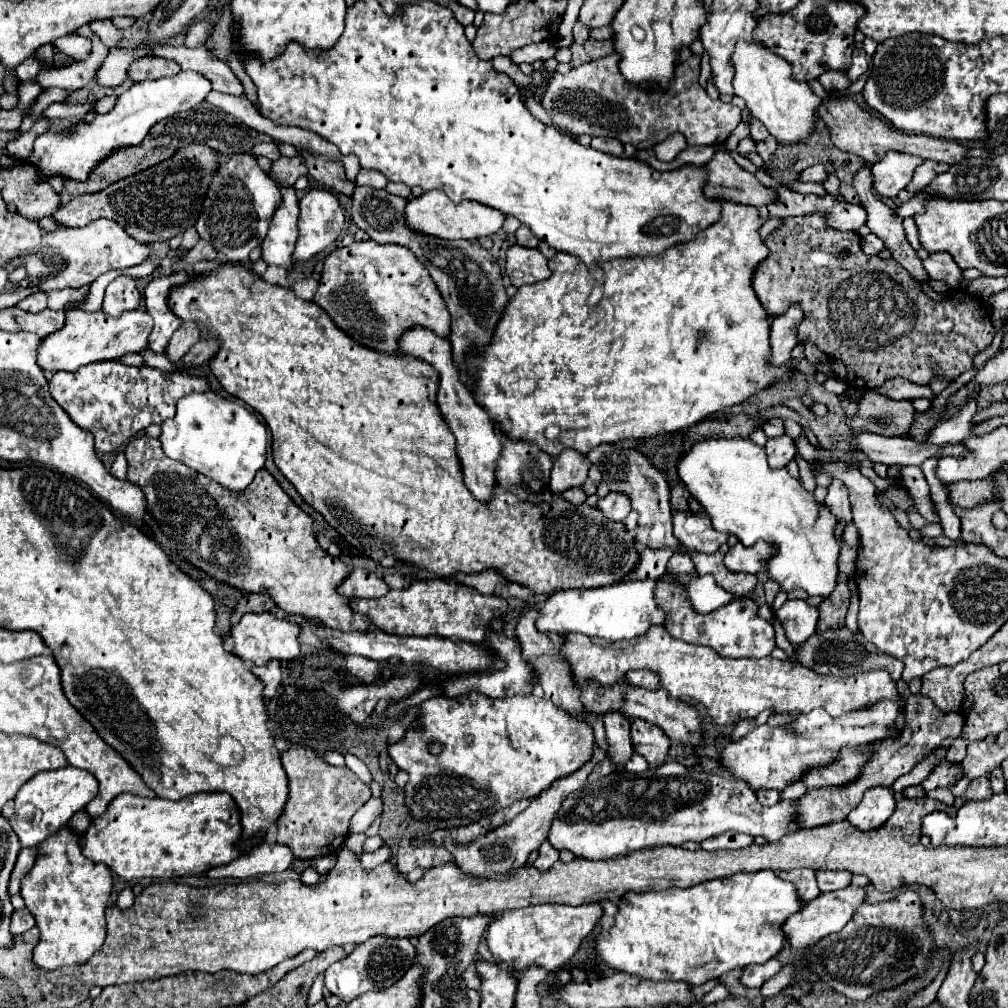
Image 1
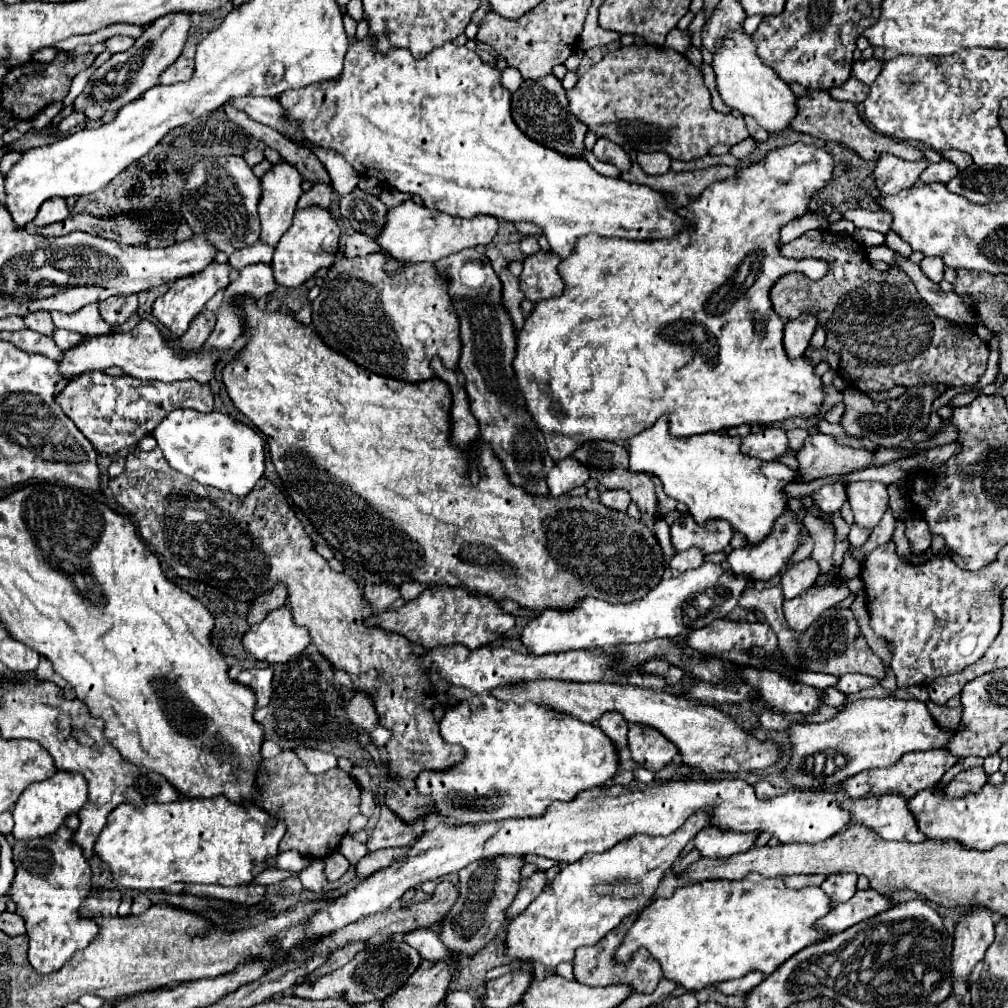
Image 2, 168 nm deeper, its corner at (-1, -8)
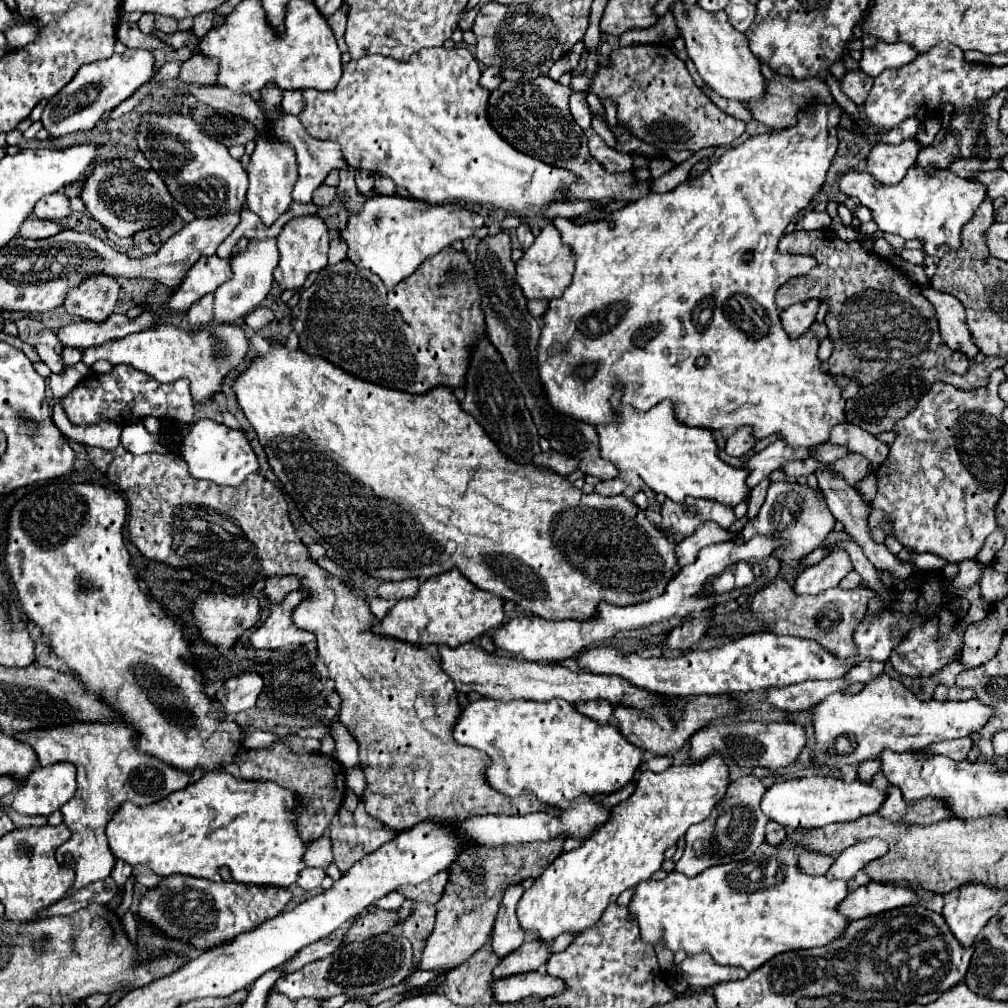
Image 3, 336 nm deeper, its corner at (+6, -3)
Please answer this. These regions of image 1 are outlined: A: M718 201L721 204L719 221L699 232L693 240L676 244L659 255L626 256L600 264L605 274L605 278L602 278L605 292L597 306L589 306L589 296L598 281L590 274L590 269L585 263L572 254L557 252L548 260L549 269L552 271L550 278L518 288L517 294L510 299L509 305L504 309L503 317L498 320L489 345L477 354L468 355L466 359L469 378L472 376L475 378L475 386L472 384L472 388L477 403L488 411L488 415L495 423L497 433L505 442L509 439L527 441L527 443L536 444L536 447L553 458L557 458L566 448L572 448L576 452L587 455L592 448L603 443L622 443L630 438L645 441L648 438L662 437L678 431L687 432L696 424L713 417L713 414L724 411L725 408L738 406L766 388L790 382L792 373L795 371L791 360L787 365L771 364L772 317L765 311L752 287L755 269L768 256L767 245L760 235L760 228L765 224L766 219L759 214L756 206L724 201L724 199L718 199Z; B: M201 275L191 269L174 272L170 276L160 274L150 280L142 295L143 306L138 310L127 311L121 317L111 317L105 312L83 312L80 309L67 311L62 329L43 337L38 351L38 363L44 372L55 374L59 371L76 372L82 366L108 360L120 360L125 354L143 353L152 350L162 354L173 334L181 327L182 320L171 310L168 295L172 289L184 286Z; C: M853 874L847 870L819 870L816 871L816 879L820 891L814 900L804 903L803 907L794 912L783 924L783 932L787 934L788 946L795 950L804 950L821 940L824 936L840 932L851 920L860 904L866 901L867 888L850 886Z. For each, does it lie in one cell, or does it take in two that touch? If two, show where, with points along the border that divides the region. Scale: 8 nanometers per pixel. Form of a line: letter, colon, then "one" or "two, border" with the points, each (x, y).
A: one
B: two, border (142, 308), (149, 314), (152, 321), (150, 334), (147, 339), (148, 348)
C: two, border (849, 886), (834, 890), (820, 893)

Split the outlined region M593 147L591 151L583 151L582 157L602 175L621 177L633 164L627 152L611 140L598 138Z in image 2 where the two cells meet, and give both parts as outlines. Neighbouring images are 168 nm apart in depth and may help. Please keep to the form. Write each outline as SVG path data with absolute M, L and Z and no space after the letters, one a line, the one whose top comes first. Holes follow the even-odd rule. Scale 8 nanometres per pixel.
M598 138L591 148L593 154L601 162L613 164L620 170L620 173L628 171L631 168L632 161L630 156L618 144L613 144L611 140Z
M583 151L582 157L583 159L587 160L591 166L594 167L596 172L599 172L600 174L606 175L608 177L621 177L621 173L618 168L614 167L613 164L601 162L598 160L598 158L596 158L592 151Z

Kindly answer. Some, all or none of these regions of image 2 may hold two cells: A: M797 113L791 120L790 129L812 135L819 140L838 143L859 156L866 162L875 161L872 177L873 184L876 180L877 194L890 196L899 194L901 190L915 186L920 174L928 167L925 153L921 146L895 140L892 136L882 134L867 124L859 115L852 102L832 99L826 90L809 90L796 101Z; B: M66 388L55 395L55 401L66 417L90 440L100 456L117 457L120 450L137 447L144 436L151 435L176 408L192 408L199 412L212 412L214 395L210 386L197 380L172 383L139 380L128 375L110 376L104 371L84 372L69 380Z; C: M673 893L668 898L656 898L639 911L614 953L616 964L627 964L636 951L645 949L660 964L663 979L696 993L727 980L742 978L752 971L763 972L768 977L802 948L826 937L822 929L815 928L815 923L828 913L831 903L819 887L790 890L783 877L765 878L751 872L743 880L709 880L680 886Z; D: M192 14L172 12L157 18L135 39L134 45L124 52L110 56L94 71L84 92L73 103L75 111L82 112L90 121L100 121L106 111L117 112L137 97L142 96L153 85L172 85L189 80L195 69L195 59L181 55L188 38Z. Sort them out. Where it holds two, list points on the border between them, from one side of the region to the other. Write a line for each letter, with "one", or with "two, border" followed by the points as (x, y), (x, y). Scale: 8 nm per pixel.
A: two, border (925, 160), (911, 161), (885, 152), (875, 161)
B: one
C: one
D: two, border (180, 54), (159, 74), (159, 83)

